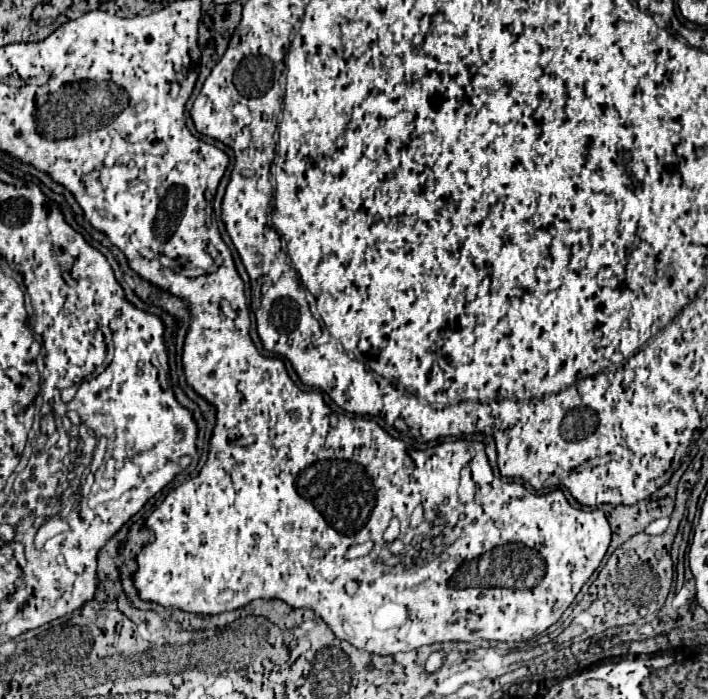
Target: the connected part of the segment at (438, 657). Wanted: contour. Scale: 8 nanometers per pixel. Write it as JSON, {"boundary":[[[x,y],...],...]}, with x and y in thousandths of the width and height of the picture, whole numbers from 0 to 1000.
{"boundary":[[[626,930],[612,933],[612,936],[603,941],[603,947],[600,947],[600,961],[603,961],[603,964],[612,964],[614,959],[620,959],[620,956],[626,953],[626,947],[629,947],[629,938],[631,938],[631,933],[626,933]]]}

